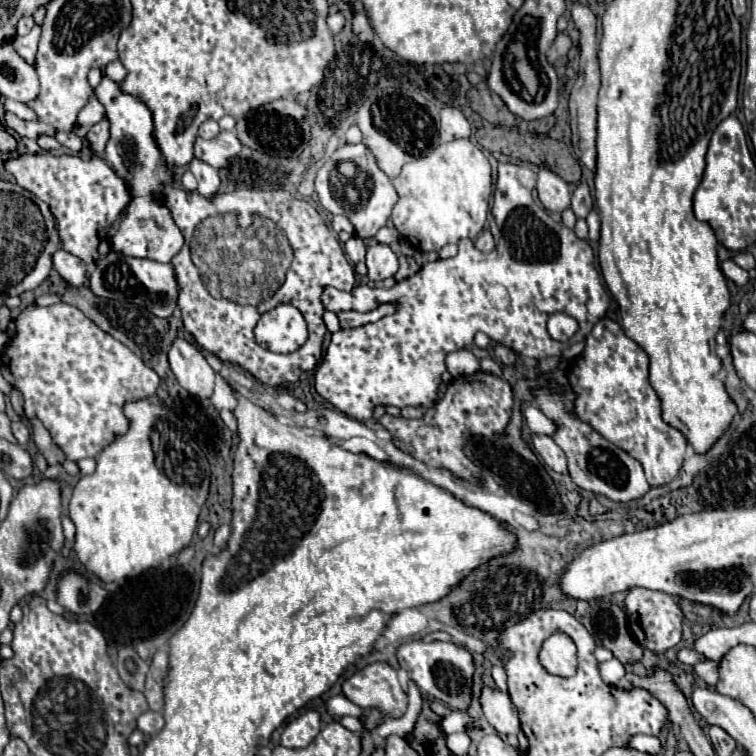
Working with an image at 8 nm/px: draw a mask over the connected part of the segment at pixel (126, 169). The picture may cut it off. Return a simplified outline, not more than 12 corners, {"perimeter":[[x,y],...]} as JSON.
{"perimeter":[[103,76],[103,160],[133,190],[115,252],[171,262],[183,248],[153,114]]}

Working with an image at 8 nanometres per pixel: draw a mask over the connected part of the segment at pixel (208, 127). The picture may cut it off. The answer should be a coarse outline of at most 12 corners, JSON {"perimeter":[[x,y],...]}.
{"perimeter":[[205,120],[199,126],[201,138],[215,138],[219,124]]}

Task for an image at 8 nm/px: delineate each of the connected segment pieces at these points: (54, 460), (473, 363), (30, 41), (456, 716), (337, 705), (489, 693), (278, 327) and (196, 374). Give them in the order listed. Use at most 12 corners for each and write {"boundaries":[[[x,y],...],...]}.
{"boundaries":[[[33,418],[33,442],[47,464],[61,464],[65,454],[41,420]],[[469,348],[447,354],[453,378],[479,372],[479,360]],[[35,26],[13,48],[29,64],[35,62],[41,28]],[[453,710],[439,720],[445,734],[465,732],[471,726],[467,712]],[[331,696],[325,702],[333,718],[365,718],[357,704],[345,696]],[[483,688],[487,722],[501,734],[519,734],[517,708],[501,690]],[[279,304],[259,318],[265,350],[295,352],[307,342],[305,318]],[[175,338],[169,364],[179,386],[211,396],[217,372],[203,352]]]}

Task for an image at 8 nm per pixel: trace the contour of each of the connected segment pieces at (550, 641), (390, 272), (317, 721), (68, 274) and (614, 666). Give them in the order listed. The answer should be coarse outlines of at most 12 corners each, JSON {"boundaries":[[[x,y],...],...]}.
{"boundaries":[[[551,634],[539,662],[549,674],[577,672],[577,646],[569,634]],[[387,244],[367,248],[369,280],[397,274],[399,262]],[[317,710],[293,718],[281,746],[303,748],[321,730]],[[65,250],[53,266],[71,286],[85,280],[85,262]],[[617,658],[599,664],[599,674],[609,686],[625,676],[625,666]]]}

